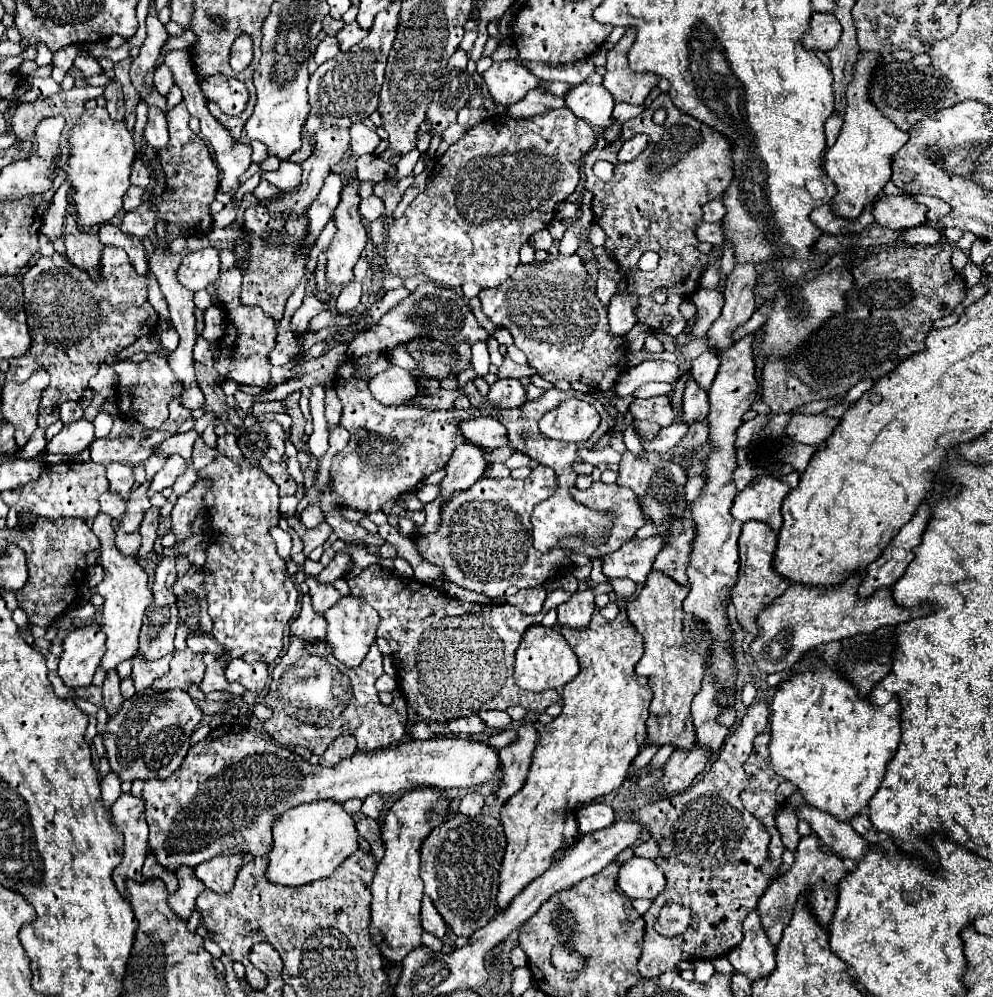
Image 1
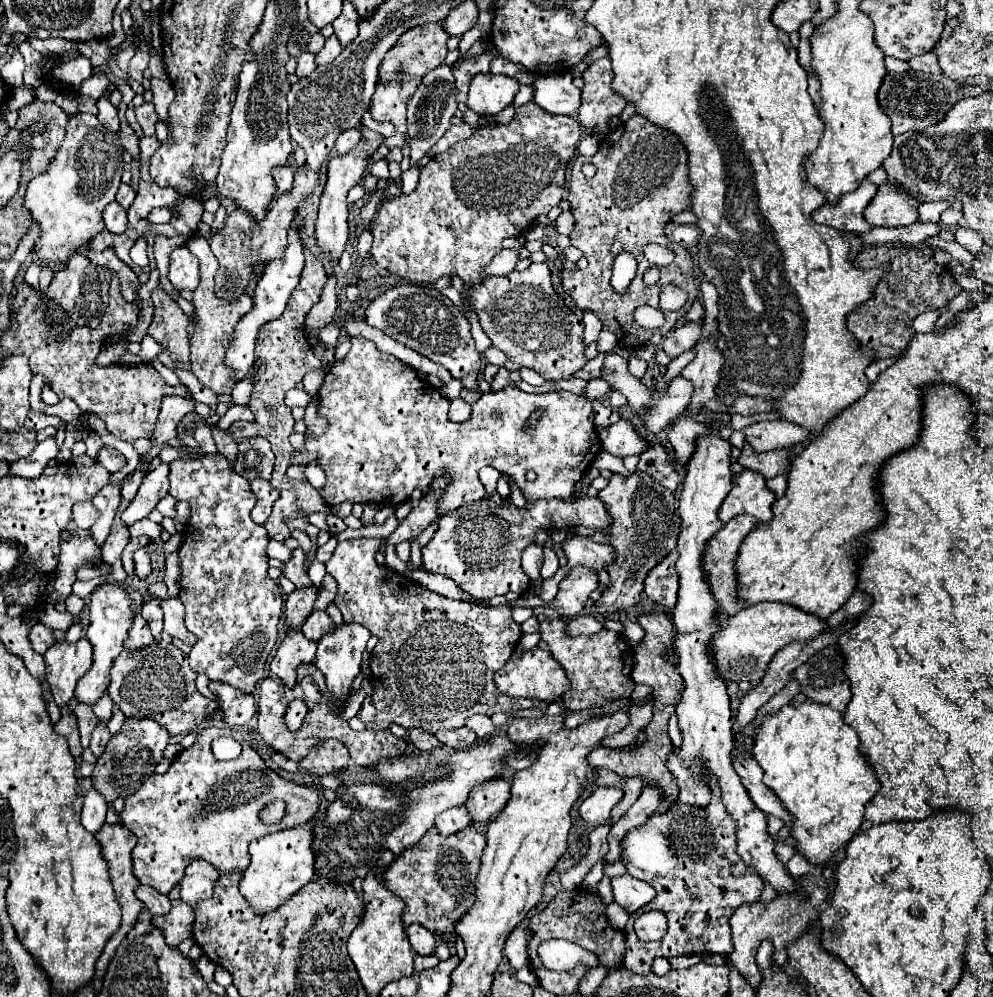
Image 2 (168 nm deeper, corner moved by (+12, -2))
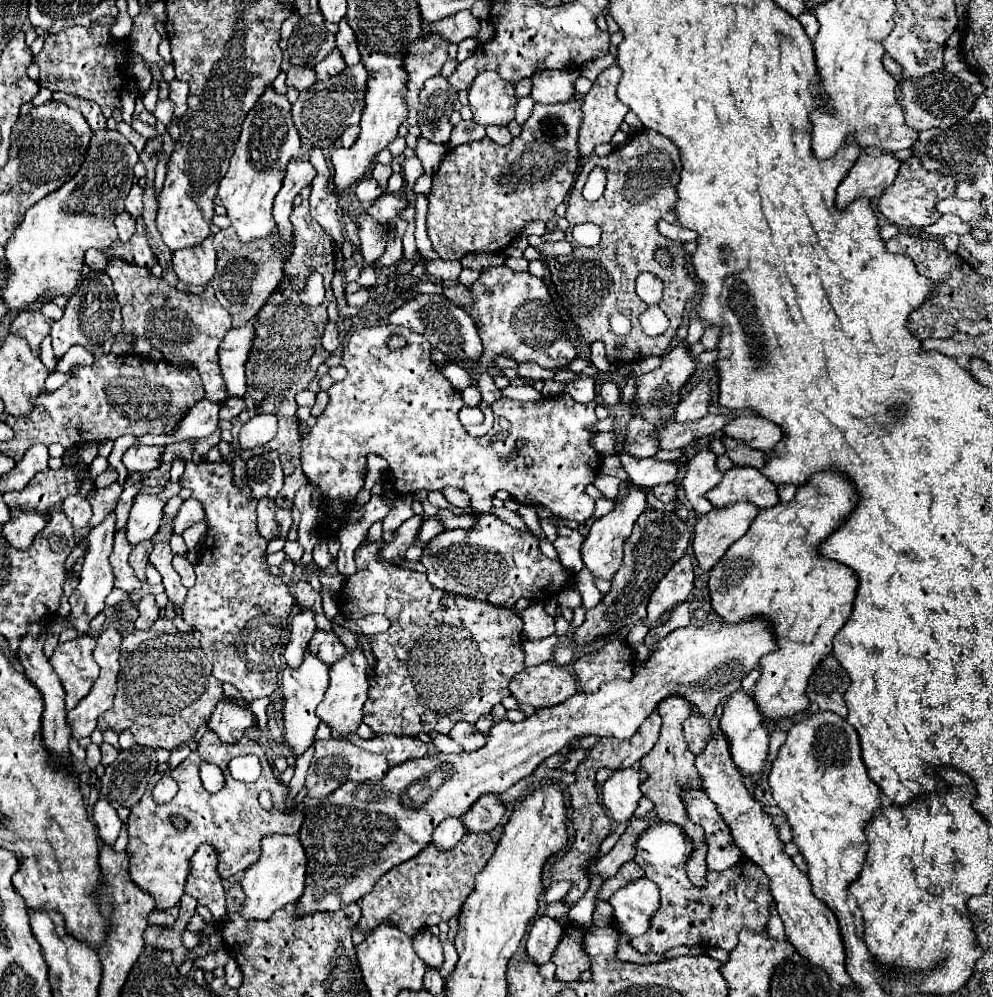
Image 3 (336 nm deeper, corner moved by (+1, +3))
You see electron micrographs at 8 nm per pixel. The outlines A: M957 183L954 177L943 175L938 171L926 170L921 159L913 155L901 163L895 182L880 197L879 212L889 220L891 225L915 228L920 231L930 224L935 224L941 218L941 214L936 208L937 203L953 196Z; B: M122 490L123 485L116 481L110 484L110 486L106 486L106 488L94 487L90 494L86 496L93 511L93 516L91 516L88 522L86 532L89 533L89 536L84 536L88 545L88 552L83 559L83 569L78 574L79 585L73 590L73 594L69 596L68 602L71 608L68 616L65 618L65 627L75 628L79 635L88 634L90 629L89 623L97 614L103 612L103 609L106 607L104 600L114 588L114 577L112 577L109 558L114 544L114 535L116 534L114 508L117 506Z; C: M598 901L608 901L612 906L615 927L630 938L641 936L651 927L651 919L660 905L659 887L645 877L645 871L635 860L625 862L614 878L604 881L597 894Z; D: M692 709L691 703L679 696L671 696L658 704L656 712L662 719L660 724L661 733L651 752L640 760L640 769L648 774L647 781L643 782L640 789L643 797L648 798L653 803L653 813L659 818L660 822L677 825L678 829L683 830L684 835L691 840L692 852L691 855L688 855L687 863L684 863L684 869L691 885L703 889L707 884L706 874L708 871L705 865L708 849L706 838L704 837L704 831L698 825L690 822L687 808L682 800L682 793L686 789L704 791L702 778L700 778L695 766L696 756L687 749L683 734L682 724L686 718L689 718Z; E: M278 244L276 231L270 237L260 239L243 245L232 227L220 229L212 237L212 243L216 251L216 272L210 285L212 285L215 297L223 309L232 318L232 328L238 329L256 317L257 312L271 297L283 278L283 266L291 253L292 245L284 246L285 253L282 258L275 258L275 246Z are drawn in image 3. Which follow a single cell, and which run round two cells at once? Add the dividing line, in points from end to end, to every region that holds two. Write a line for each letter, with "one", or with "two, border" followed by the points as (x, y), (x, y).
A: one
B: two, border (113, 511), (98, 524), (87, 530)
C: two, border (644, 877), (639, 877), (619, 888), (608, 900)
D: one
E: one

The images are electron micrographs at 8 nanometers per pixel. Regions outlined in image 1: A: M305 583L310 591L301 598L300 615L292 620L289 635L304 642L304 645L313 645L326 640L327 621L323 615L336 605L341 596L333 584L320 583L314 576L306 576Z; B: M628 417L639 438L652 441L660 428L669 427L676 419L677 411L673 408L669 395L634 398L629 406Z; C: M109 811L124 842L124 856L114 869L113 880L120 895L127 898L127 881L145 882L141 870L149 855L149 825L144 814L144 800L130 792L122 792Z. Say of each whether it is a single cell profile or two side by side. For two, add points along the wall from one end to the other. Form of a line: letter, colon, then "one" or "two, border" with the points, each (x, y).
A: two, border (309, 593), (312, 608), (322, 616)
B: two, border (632, 420), (635, 418), (646, 418), (649, 421), (655, 422), (660, 427)
C: one

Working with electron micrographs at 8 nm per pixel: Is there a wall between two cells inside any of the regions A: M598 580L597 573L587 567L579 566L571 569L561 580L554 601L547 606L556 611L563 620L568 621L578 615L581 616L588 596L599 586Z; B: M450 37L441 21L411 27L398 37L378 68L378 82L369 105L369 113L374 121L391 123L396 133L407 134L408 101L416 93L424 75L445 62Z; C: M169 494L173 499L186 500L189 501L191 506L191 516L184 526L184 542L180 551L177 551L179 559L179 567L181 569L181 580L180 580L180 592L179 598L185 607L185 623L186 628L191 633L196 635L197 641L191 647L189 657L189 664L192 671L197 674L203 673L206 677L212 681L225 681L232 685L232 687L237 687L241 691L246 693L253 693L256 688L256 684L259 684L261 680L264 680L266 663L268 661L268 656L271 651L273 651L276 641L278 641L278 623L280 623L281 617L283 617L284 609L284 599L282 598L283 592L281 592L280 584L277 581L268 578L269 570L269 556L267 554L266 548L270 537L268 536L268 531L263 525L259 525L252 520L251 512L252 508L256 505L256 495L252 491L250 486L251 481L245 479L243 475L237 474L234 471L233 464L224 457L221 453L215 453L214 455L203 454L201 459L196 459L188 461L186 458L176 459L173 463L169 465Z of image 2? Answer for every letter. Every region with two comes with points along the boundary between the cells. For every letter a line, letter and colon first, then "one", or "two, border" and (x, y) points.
A: one
B: one
C: one

